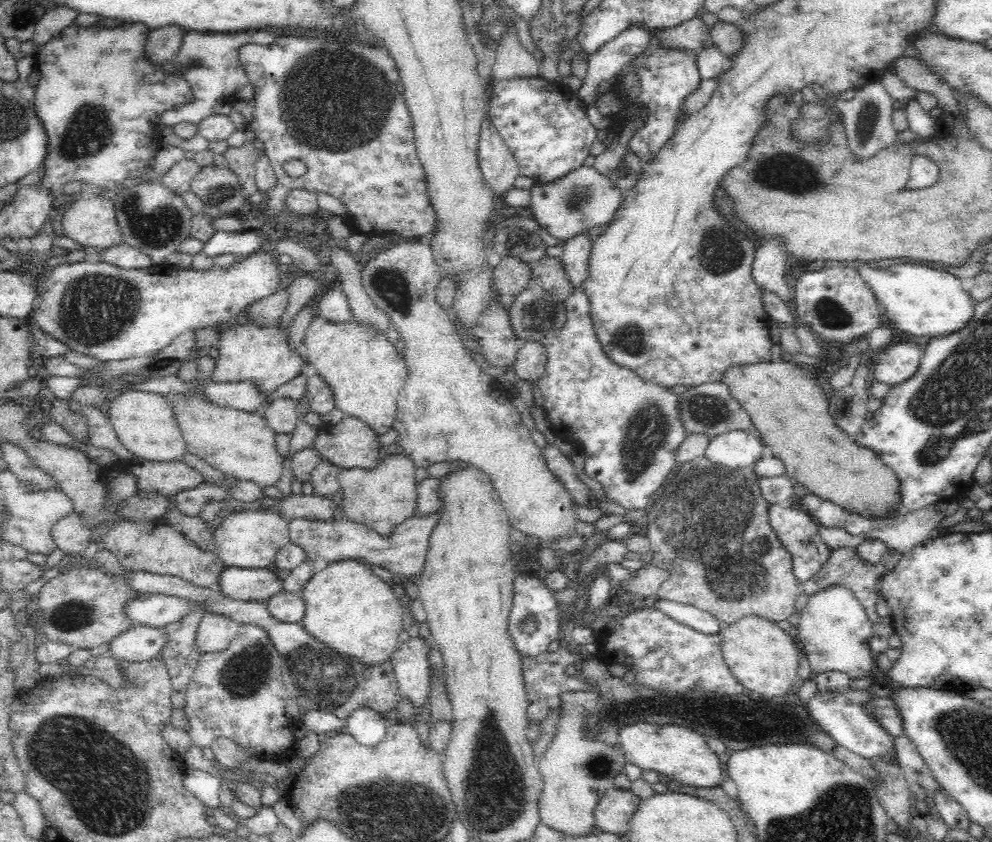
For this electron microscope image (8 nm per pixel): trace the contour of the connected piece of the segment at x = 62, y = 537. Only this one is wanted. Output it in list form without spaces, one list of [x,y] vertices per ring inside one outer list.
[[[76,512],[60,518],[52,528],[52,541],[56,549],[64,555],[78,555],[86,550],[90,543],[91,528],[82,524],[82,518]]]

